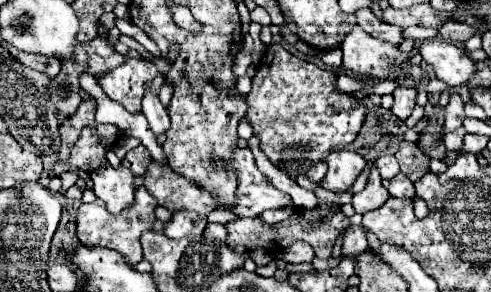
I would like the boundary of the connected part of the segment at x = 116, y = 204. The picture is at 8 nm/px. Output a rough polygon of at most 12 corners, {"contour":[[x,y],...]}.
{"contour":[[108,162],[90,172],[94,194],[108,212],[134,202],[134,176]]}

